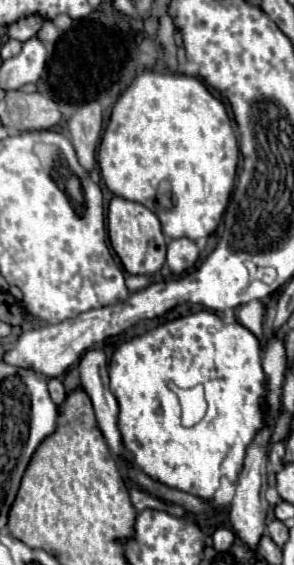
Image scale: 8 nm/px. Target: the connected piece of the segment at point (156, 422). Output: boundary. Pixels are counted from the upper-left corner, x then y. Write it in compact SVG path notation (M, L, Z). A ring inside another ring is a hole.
M206 310L160 324L158 328L120 344L109 361L110 390L120 404L122 442L132 454L134 462L150 478L204 500L210 500L216 494L222 476L226 476L232 484L236 482L238 472L242 470L246 448L258 428L262 428L264 412L260 406L260 398L262 392L266 392L260 366L262 354L256 336L238 322L228 324L214 334L208 332L208 326L222 326L222 322L218 314ZM168 382L174 382L182 390L190 390L198 384L202 386L202 390L206 392L208 412L198 424L190 428L182 426L182 406L178 396L174 396L174 392L168 388Z

